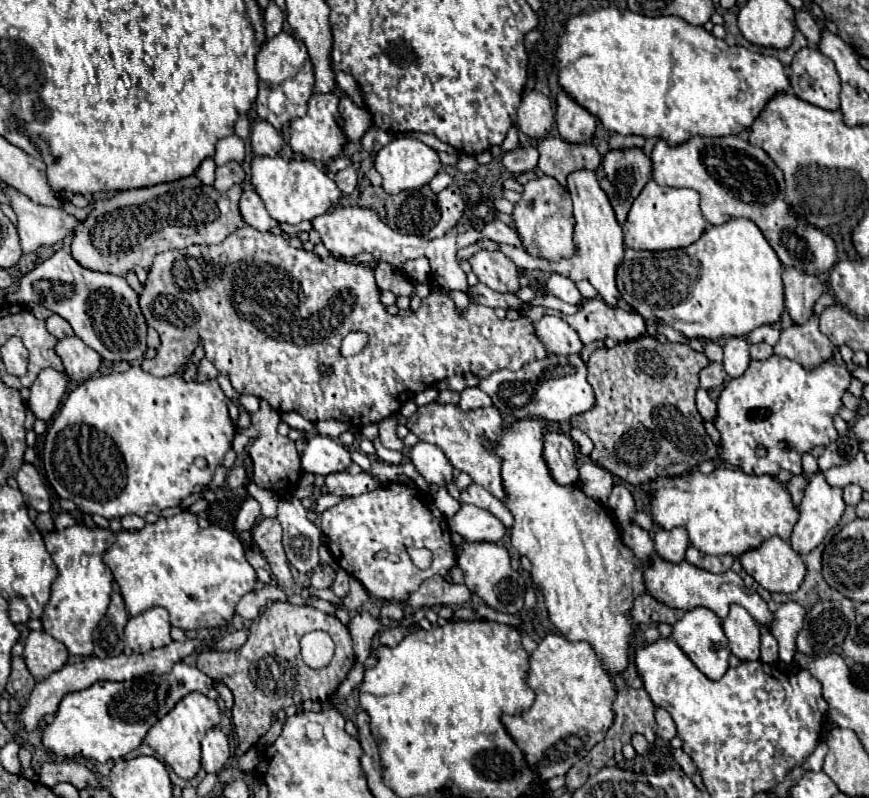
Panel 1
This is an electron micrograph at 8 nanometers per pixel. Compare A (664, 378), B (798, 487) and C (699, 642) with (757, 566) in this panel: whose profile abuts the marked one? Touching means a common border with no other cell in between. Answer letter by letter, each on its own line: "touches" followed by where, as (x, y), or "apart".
A: apart
B: apart
C: apart

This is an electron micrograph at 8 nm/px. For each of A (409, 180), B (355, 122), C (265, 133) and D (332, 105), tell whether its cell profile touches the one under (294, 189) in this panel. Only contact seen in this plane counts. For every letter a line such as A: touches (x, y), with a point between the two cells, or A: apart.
A: apart
B: apart
C: touches (267, 156)
D: touches (305, 158)

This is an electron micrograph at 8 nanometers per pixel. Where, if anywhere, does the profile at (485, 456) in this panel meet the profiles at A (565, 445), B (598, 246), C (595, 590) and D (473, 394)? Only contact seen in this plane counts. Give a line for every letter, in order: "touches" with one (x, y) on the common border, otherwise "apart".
A: apart
B: apart
C: touches (500, 472)
D: touches (473, 408)

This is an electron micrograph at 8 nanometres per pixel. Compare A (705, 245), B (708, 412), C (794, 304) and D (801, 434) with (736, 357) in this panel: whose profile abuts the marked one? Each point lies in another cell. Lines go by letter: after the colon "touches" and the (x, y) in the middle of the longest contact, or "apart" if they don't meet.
A: touches (735, 336)
B: apart
C: apart
D: touches (742, 373)

